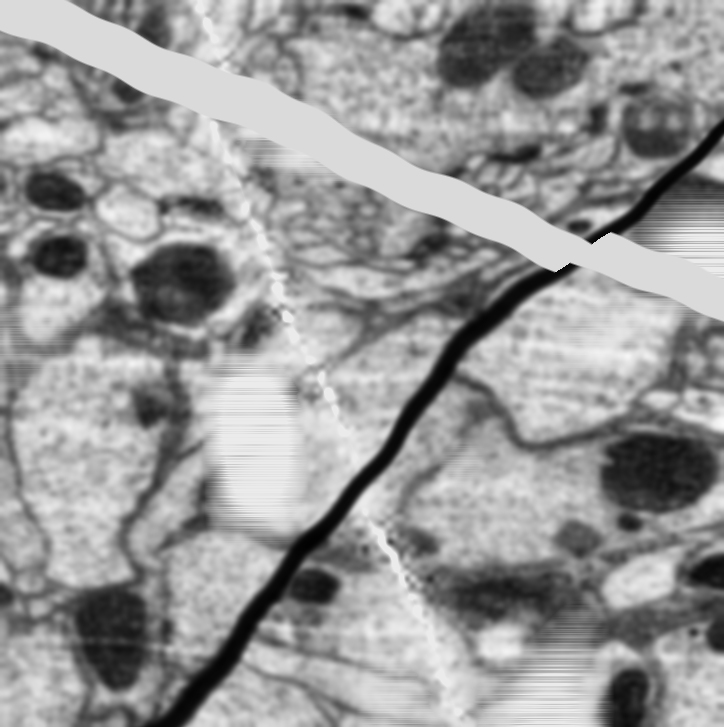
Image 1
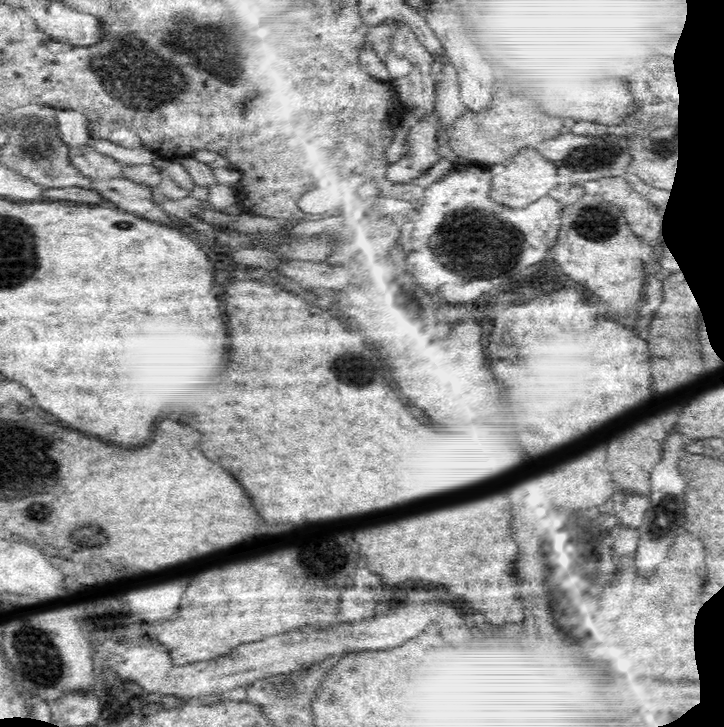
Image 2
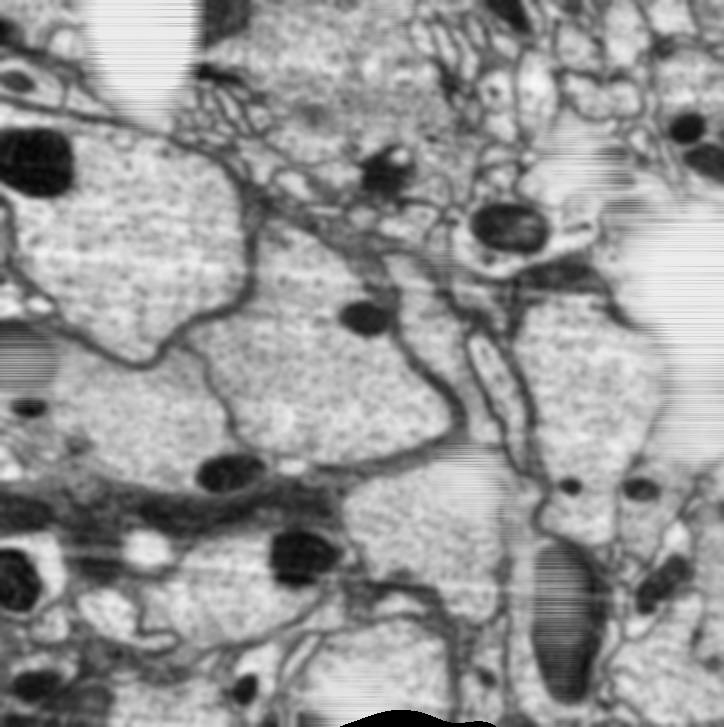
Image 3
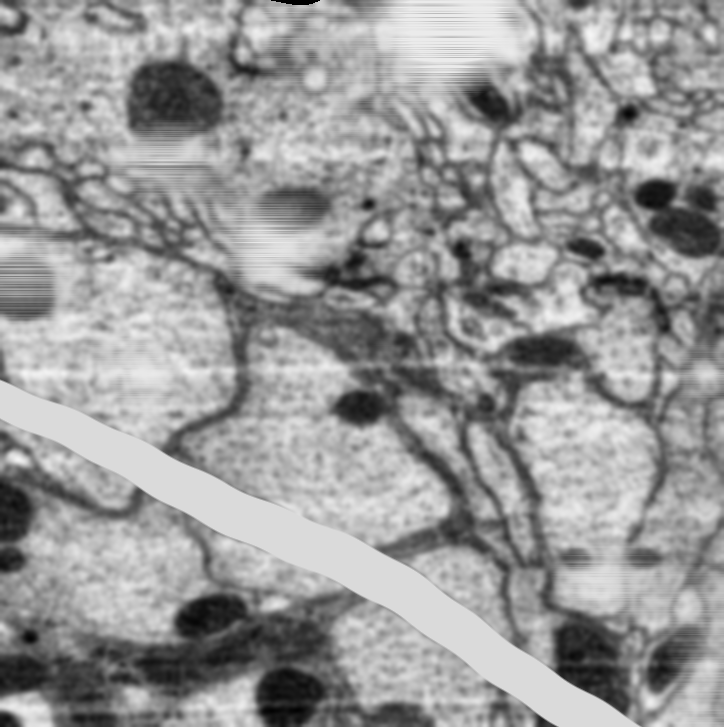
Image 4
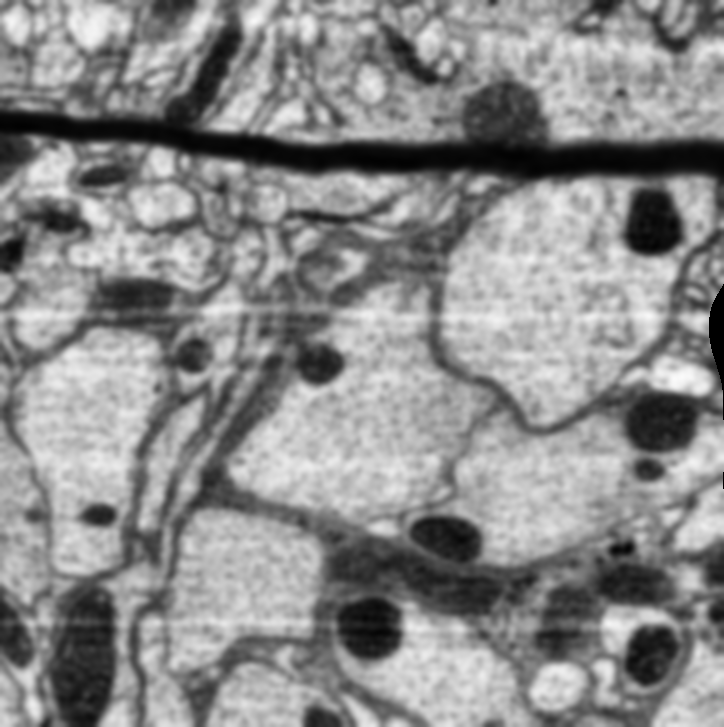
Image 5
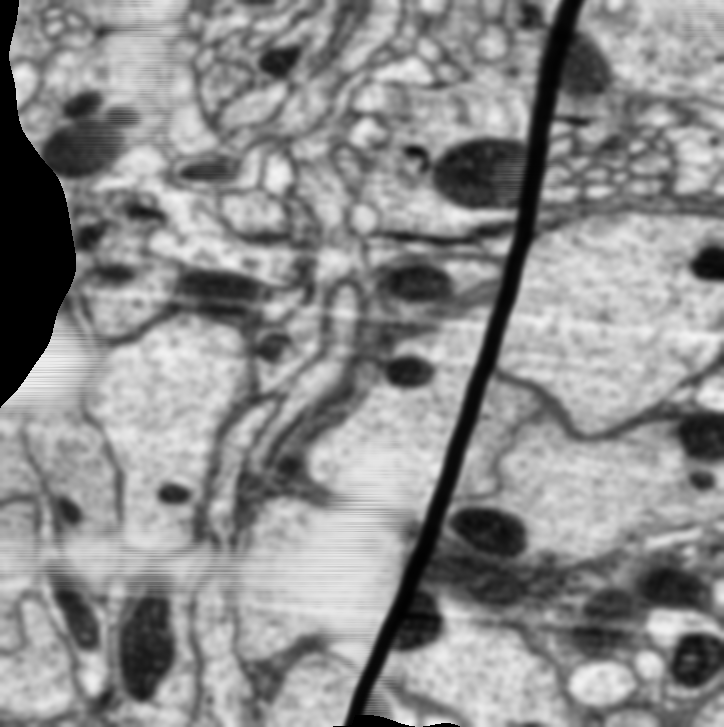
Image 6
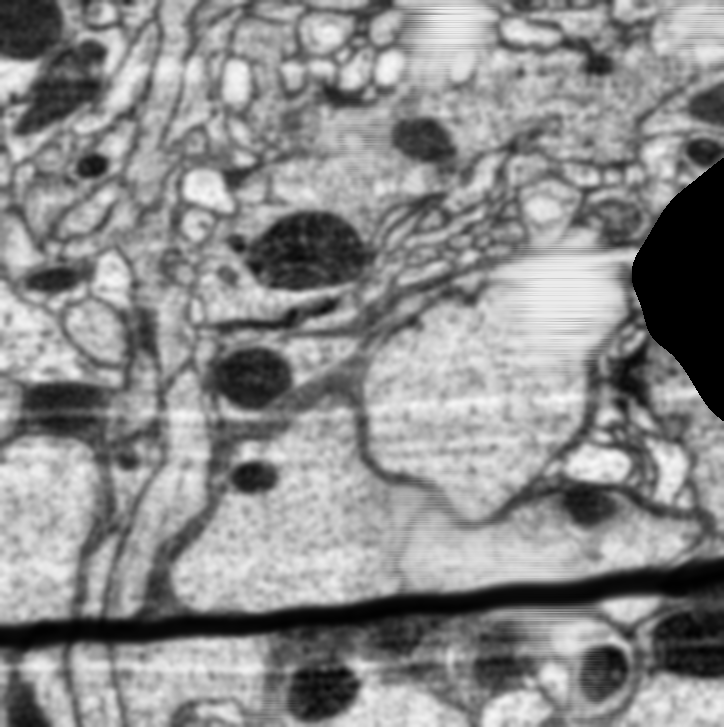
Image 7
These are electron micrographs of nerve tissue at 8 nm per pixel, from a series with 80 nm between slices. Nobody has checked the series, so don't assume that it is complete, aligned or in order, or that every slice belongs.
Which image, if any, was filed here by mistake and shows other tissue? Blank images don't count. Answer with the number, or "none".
none

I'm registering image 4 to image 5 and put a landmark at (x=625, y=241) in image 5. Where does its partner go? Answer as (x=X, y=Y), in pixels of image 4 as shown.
(x=54, y=307)

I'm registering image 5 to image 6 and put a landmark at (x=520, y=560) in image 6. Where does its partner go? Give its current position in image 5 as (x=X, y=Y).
(x=480, y=567)

